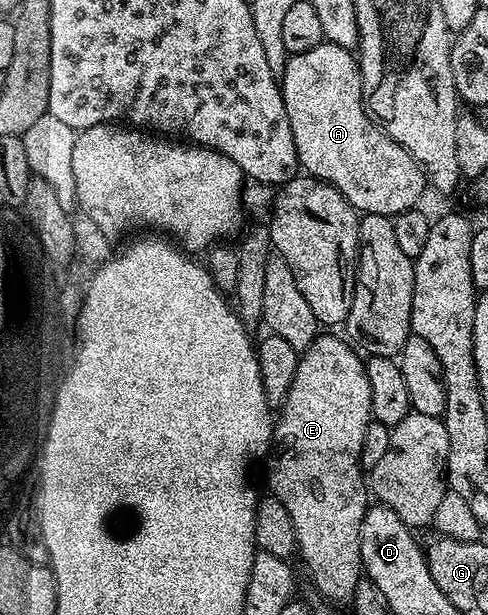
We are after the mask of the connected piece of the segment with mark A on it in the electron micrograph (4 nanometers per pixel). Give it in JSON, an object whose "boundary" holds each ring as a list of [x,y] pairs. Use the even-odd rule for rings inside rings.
{"boundary":[[[322,43],[319,47],[311,47],[311,51],[294,53],[279,76],[279,84],[291,123],[291,135],[295,139],[297,159],[308,176],[335,187],[362,214],[394,218],[420,202],[417,200],[421,192],[427,189],[425,175],[416,159],[392,141],[369,116],[361,95],[361,72],[357,70],[356,56],[350,50]]]}

